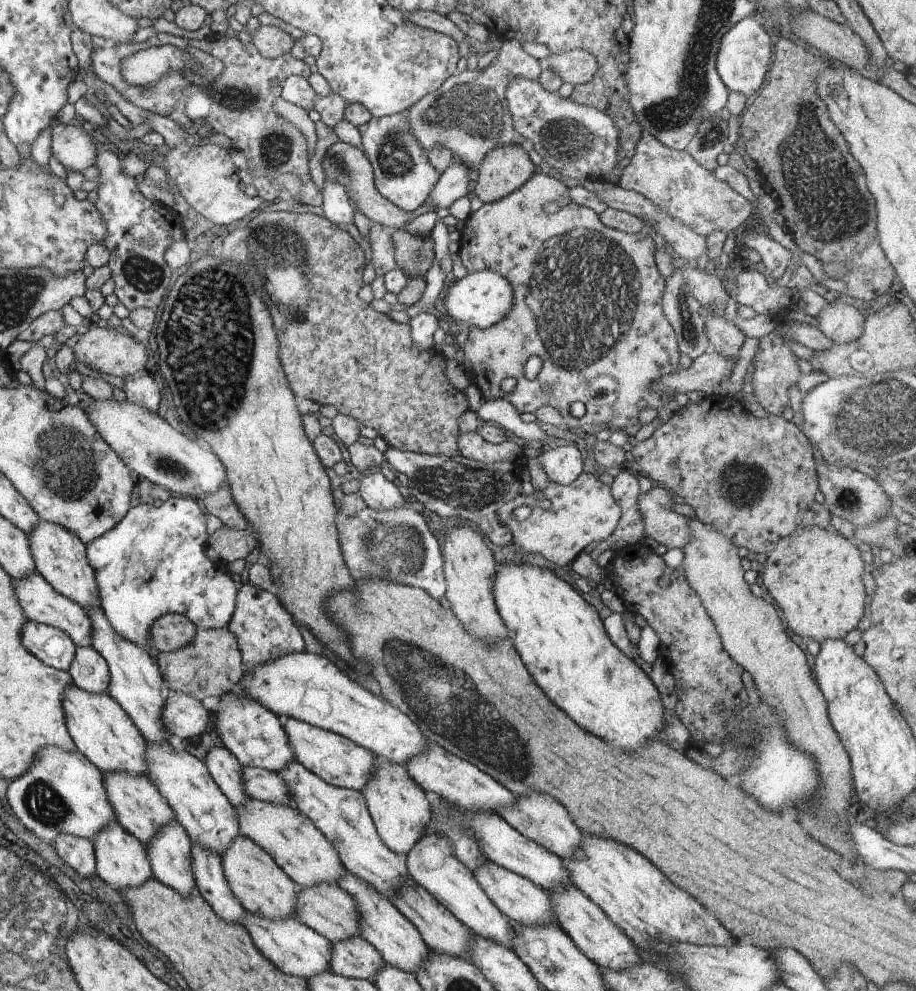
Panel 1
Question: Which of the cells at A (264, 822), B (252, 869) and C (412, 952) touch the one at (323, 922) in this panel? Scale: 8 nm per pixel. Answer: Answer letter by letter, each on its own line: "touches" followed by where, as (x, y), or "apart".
A: touches (317, 884)
B: touches (296, 900)
C: touches (354, 902)

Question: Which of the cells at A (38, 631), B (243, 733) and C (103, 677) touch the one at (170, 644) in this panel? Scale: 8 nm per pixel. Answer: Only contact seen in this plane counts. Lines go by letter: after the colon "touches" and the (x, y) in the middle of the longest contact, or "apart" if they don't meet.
A: apart
B: apart
C: apart

